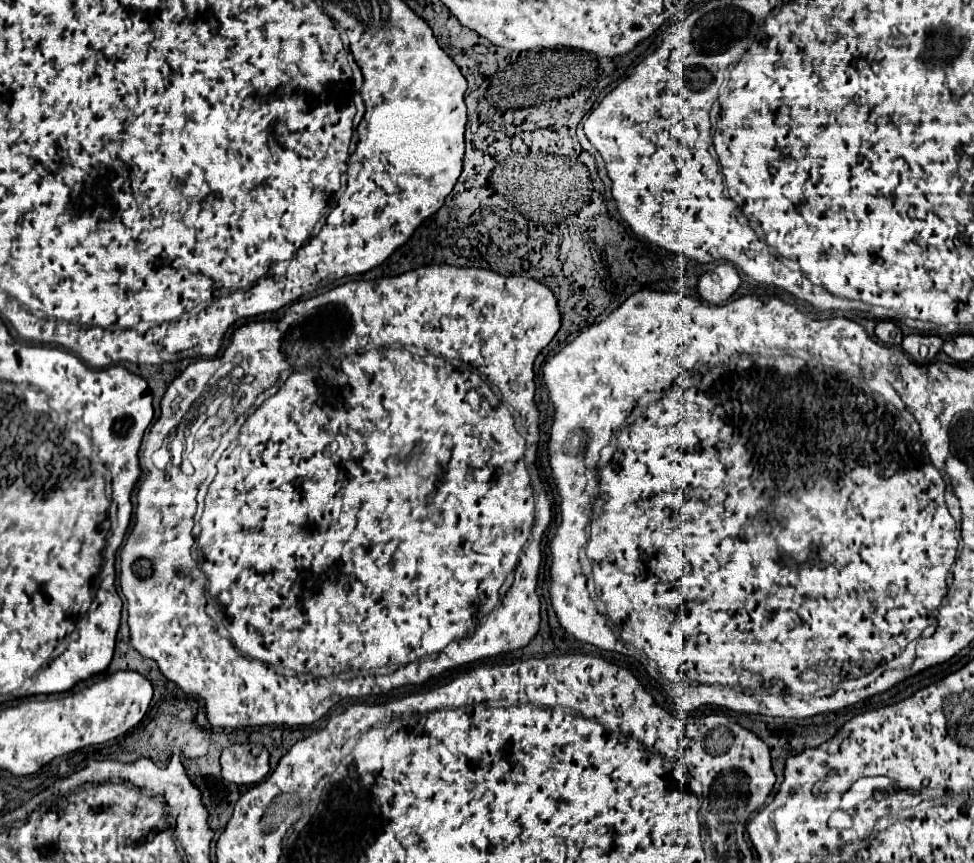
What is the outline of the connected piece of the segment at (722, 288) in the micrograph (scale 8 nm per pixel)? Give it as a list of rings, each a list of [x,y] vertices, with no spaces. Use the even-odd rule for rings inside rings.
[[[720,264],[700,278],[698,294],[710,304],[722,304],[740,288],[740,282],[742,278],[732,264]]]

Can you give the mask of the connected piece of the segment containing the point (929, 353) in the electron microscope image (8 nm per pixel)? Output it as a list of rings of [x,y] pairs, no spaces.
[[[910,334],[904,338],[902,348],[918,362],[930,364],[930,360],[940,352],[944,340],[936,334]]]

